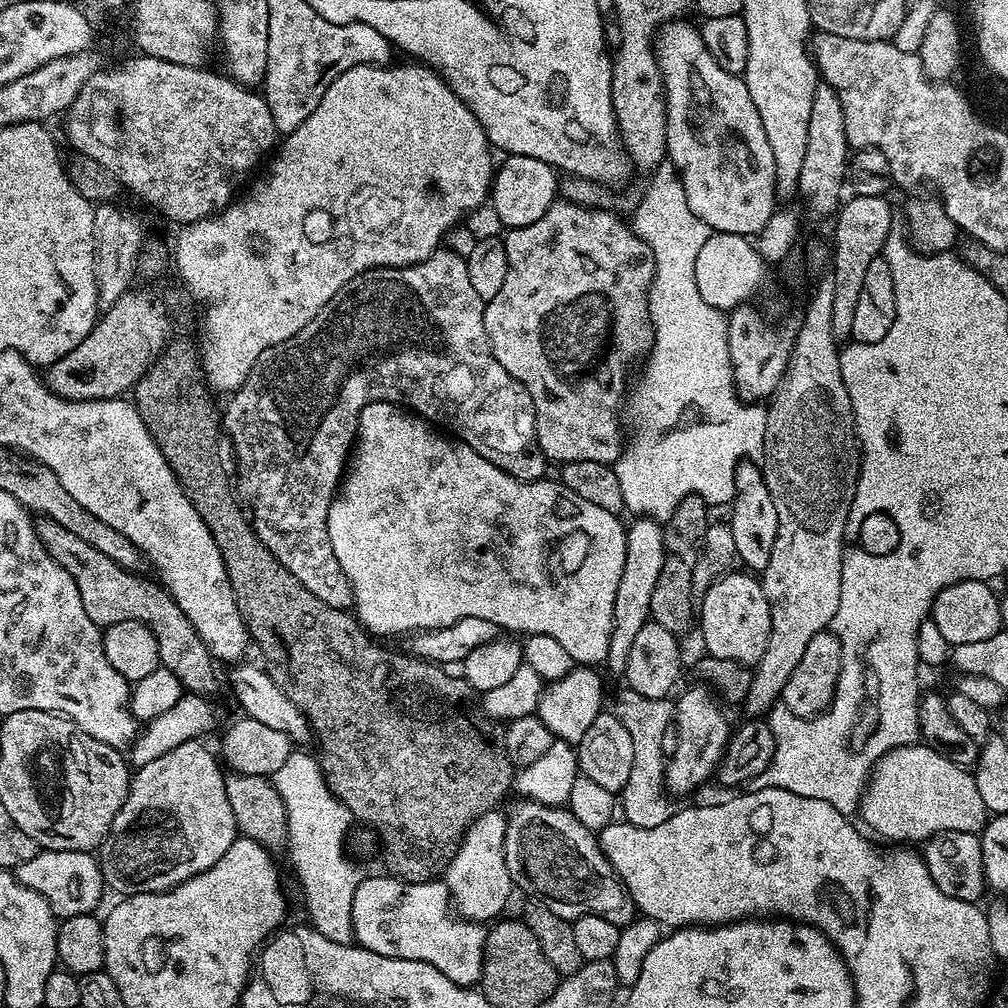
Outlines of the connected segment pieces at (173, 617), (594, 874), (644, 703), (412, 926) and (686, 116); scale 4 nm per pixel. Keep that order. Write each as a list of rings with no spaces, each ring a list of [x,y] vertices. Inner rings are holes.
[[[41,519],[36,524],[36,533],[40,535],[54,562],[58,562],[58,566],[62,566],[62,570],[74,578],[74,586],[78,586],[78,598],[82,598],[82,606],[95,624],[107,626],[131,620],[142,622],[151,629],[158,642],[160,667],[170,669],[185,690],[199,694],[213,694],[219,690],[217,665],[212,653],[163,584],[155,579],[143,580],[143,575],[123,568],[114,562],[114,558],[106,558],[106,554],[82,542],[82,538],[70,534],[66,526],[58,526],[58,522]]]
[[[527,798],[521,799],[521,804],[516,804],[512,808],[512,812],[507,813],[508,821],[506,822],[506,842],[504,843],[504,857],[506,858],[506,870],[510,874],[513,885],[517,889],[520,888],[524,892],[532,891],[537,901],[546,905],[551,912],[558,914],[558,918],[567,920],[569,922],[578,919],[579,916],[601,916],[606,918],[610,922],[625,926],[631,924],[637,919],[638,911],[636,903],[629,896],[628,891],[624,889],[623,882],[620,881],[619,876],[616,875],[615,870],[610,866],[610,862],[606,858],[606,854],[600,849],[600,842],[597,833],[591,832],[591,830],[582,826],[581,820],[574,818],[574,814],[569,812],[567,807],[553,806],[551,804],[539,804],[536,800],[529,800]]]
[[[623,687],[615,706],[613,715],[622,722],[629,731],[634,747],[633,767],[630,770],[629,781],[620,793],[620,808],[624,812],[625,821],[638,825],[639,828],[653,828],[661,825],[674,811],[673,801],[667,788],[664,787],[664,766],[666,763],[666,744],[664,736],[670,730],[670,723],[675,715],[675,703],[668,698],[658,700],[645,698],[638,691]]]
[[[391,874],[383,875],[365,875],[360,881],[358,890],[354,890],[352,935],[355,943],[386,958],[430,962],[430,966],[442,970],[442,974],[446,974],[446,978],[450,978],[452,982],[469,986],[479,985],[483,974],[485,925],[474,920],[465,920],[454,911],[452,898],[448,895],[448,886],[443,879],[406,882]]]
[[[677,18],[665,24],[654,41],[656,61],[664,80],[664,109],[668,123],[667,159],[672,161],[680,174],[690,210],[694,210],[694,214],[706,222],[709,230],[754,238],[778,211],[774,154],[770,150],[770,142],[766,142],[762,118],[758,118],[758,109],[750,99],[750,90],[743,75],[722,70],[722,66],[718,66],[718,62],[714,62],[706,50],[699,27],[695,23],[684,22]]]

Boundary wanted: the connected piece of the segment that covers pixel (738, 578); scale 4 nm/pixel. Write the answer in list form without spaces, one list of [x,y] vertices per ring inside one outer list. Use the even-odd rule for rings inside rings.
[[[733,570],[725,574],[710,586],[699,603],[698,628],[699,624],[707,655],[732,659],[747,666],[756,665],[770,638],[770,604],[763,583],[744,570]]]

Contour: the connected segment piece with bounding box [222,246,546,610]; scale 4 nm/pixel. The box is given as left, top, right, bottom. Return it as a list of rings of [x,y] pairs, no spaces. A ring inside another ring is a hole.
[[[448,246],[441,247],[430,258],[405,268],[372,268],[369,272],[353,278],[334,299],[326,302],[324,309],[310,323],[302,326],[302,330],[298,330],[294,338],[263,352],[256,365],[250,370],[243,386],[231,393],[229,400],[232,401],[229,402],[228,409],[225,407],[222,412],[222,427],[232,439],[236,451],[239,483],[243,491],[245,488],[249,498],[252,499],[252,508],[250,504],[252,526],[256,529],[258,538],[272,551],[274,558],[278,558],[278,562],[282,562],[282,566],[286,566],[286,570],[290,570],[290,574],[294,574],[294,578],[298,578],[298,582],[302,582],[302,586],[306,586],[310,594],[322,598],[326,606],[348,610],[354,604],[350,582],[342,566],[338,566],[338,558],[334,558],[334,546],[330,546],[328,515],[332,500],[336,497],[336,490],[342,483],[350,453],[354,448],[360,411],[370,402],[385,400],[415,412],[417,416],[422,416],[433,425],[447,430],[460,443],[471,446],[475,452],[482,454],[482,458],[486,458],[486,462],[494,462],[494,466],[506,470],[506,474],[510,474],[515,480],[545,479],[546,461],[536,437],[536,411],[532,396],[525,384],[518,382],[518,378],[506,374],[506,366],[502,366],[502,362],[494,358],[490,338],[486,334],[484,325],[485,303],[485,300],[478,298],[474,285],[470,282],[467,259],[461,253],[459,256],[458,253],[451,252]]]

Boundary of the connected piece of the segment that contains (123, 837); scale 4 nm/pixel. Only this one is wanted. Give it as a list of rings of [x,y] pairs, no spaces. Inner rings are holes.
[[[187,740],[182,742],[180,746],[174,746],[172,750],[166,750],[166,754],[162,754],[158,758],[154,758],[154,762],[146,762],[146,766],[135,769],[131,773],[128,782],[128,797],[126,802],[122,802],[122,806],[118,810],[118,814],[114,814],[114,822],[110,826],[110,830],[104,835],[104,842],[98,849],[98,859],[100,861],[100,873],[104,875],[105,885],[109,889],[112,888],[121,897],[133,896],[134,894],[146,894],[147,892],[164,892],[168,888],[178,886],[182,882],[186,882],[190,878],[194,878],[194,874],[202,874],[202,870],[210,870],[210,866],[214,866],[214,862],[218,862],[218,858],[222,858],[222,854],[226,854],[226,850],[230,850],[230,846],[238,838],[238,829],[236,819],[234,818],[234,810],[230,808],[230,798],[226,798],[226,779],[225,773],[220,773],[221,761],[212,757],[210,749],[200,740]]]

